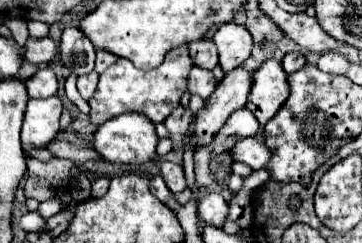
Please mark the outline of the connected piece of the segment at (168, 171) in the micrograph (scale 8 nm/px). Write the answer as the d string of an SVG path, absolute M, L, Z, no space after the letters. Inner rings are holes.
M156 160L156 162L158 162L158 166L160 166L160 170L162 170L162 178L164 178L164 182L168 184L168 188L170 188L170 192L172 192L174 196L188 188L182 166L172 164L172 162L160 162L160 160Z

